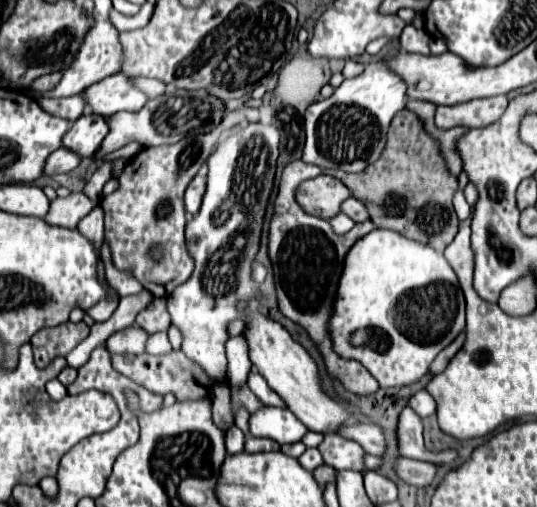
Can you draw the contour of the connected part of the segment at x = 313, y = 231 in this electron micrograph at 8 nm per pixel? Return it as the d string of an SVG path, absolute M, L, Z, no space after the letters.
M302 160L290 162L282 172L280 192L276 198L274 218L270 224L270 242L268 242L268 254L270 254L274 276L276 276L274 280L276 280L276 290L278 290L278 306L286 318L306 328L310 338L318 344L326 360L328 372L334 378L342 380L342 384L356 394L372 394L380 386L376 378L370 376L368 370L360 362L346 360L334 352L334 344L330 338L330 318L332 318L334 302L338 296L338 282L342 276L344 258L356 240L360 240L370 230L374 230L374 224L372 222L356 224L348 234L340 236L340 234L334 234L330 222L316 218L312 214L306 214L302 206L296 202L296 190L304 180L314 178L318 174L322 174L318 166L306 164Z

